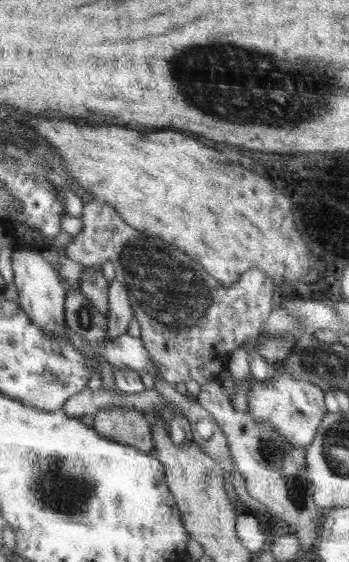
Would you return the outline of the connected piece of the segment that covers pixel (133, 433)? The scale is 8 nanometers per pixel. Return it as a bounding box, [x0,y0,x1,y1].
[93,406,154,455]

